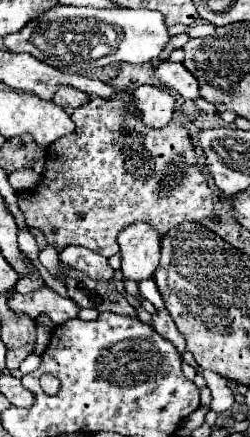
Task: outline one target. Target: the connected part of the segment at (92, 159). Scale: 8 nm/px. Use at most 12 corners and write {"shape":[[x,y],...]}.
{"shape":[[92,97],[16,193],[58,253],[210,215],[180,123]]}

